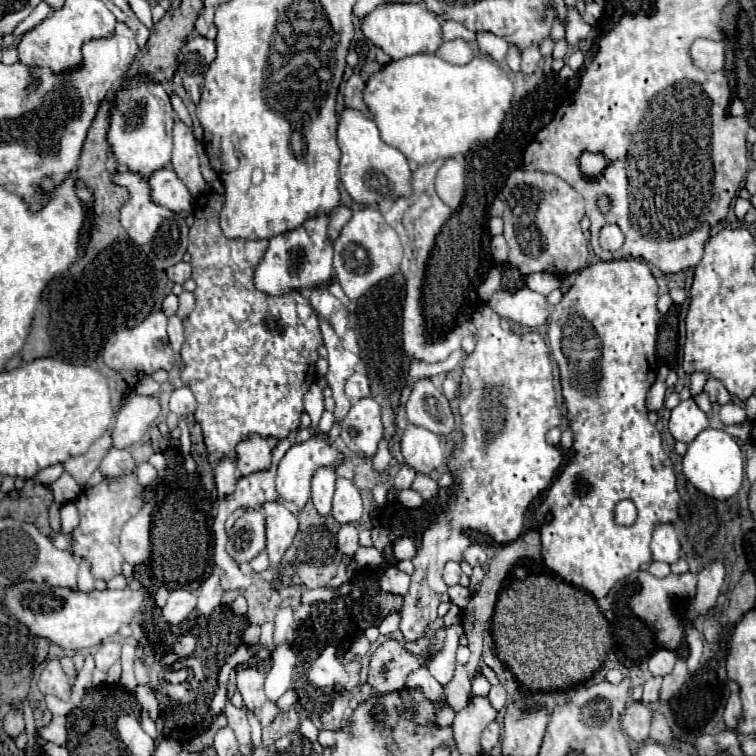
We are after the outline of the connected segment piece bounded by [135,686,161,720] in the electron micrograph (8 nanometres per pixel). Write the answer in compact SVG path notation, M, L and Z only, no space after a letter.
M137 686L135 696L137 696L137 700L141 702L143 710L149 714L149 718L151 718L151 720L157 720L160 716L161 707L159 702L157 702L157 698L155 698L155 694L153 694L149 688L145 688L145 686Z

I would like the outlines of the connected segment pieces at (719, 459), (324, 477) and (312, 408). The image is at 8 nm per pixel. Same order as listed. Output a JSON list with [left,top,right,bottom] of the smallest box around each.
[[683,428,745,500],[313,468,335,516],[305,384,323,428]]

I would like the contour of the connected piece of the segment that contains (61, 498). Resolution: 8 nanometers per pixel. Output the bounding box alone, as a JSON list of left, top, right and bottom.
[51,472,81,504]

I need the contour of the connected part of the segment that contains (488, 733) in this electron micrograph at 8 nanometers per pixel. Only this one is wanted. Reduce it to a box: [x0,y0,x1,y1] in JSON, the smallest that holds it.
[481,722,501,752]

